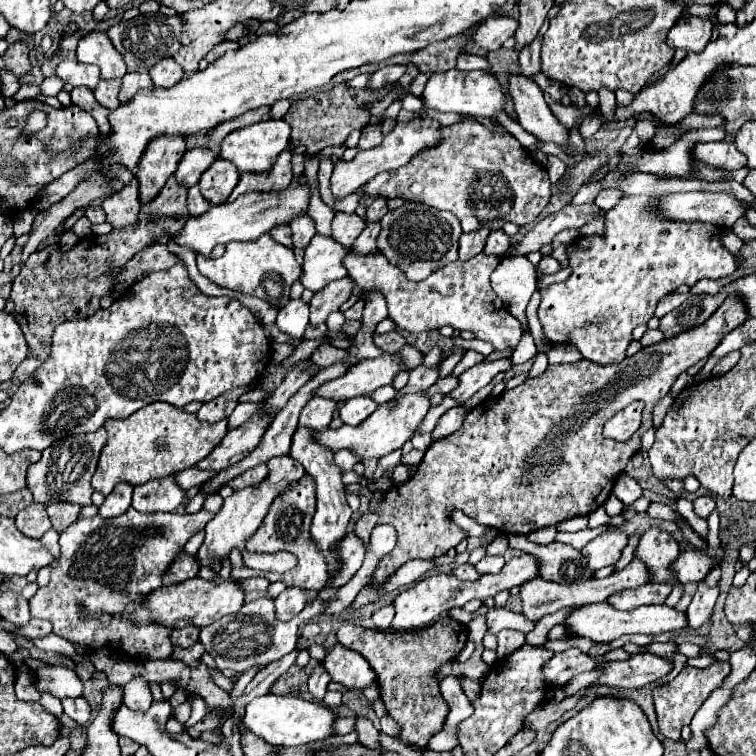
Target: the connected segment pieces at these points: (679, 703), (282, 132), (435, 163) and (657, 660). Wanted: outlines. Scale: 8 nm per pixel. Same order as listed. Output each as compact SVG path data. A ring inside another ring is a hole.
M714 662L708 668L690 668L686 666L672 682L654 688L654 706L656 706L656 716L658 716L658 726L660 732L670 738L670 740L680 740L680 730L684 724L690 724L696 710L704 702L704 698L724 680L724 676L730 672L728 662Z
M264 120L260 124L252 124L252 126L246 126L242 130L234 130L232 134L228 134L222 142L220 156L224 160L232 162L238 168L238 174L244 174L244 172L260 174L260 172L268 172L274 166L278 154L288 148L288 142L290 142L288 122L284 122L284 120Z
M466 116L462 122L444 126L444 142L432 150L420 150L408 166L394 172L382 172L370 180L362 192L370 196L404 198L420 202L438 210L454 212L464 232L488 228L490 232L502 228L506 222L518 226L530 224L544 210L550 200L552 182L526 148L506 132L500 122L492 128L480 124L476 118Z
M650 652L634 654L630 660L608 662L602 666L604 674L600 676L598 684L618 686L618 688L640 688L648 682L664 678L672 670L672 662L668 658Z

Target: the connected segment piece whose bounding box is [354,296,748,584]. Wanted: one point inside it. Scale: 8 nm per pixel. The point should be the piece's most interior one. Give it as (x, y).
(482, 469)

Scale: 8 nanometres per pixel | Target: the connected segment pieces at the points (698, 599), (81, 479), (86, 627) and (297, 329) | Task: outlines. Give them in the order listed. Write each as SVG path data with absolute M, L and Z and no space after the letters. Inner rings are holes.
M700 584L688 610L686 610L686 616L688 616L688 628L690 630L698 630L702 628L706 622L710 622L712 618L712 610L714 610L714 602L718 598L718 586L716 588L708 588L706 584Z
M100 428L96 432L62 438L60 442L54 442L48 450L44 450L40 462L34 462L34 466L28 468L28 488L34 494L34 502L74 502L80 506L90 504L90 496L94 492L90 480L96 472L96 464L106 444L106 438L106 430Z
M128 508L128 512L124 512L122 516L116 518L82 518L78 522L74 522L72 526L68 526L68 530L64 530L64 534L60 534L60 562L58 566L52 570L50 582L42 588L38 588L38 592L30 598L30 614L32 618L44 618L50 620L54 626L54 634L78 642L82 646L86 646L88 650L96 650L102 648L106 644L112 646L120 646L128 656L138 658L140 660L158 660L158 658L172 658L172 642L170 642L170 628L166 626L156 626L156 624L148 624L148 626L138 626L138 624L130 624L120 620L120 614L124 610L124 606L132 600L138 600L140 596L156 590L162 586L162 574L166 572L166 568L170 566L170 562L176 558L178 550L182 550L182 546L190 540L190 536L194 536L196 532L204 530L206 522L212 518L214 514L200 510L196 514L166 514L166 512L150 512L150 514L142 514L134 508ZM84 604L90 612L88 620L80 620L78 616L78 606ZM98 612L110 612L112 614L112 622L110 626L102 626L96 620Z
M290 300L290 304L286 304L278 312L276 326L286 336L302 340L304 326L308 326L308 304L304 304L302 300Z

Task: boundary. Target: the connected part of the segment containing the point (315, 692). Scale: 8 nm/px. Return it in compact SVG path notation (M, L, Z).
M320 666L320 668L310 676L310 680L308 680L308 690L310 690L310 694L312 694L314 698L324 698L328 682L330 682L330 676L328 676L328 674L324 672L324 668Z

